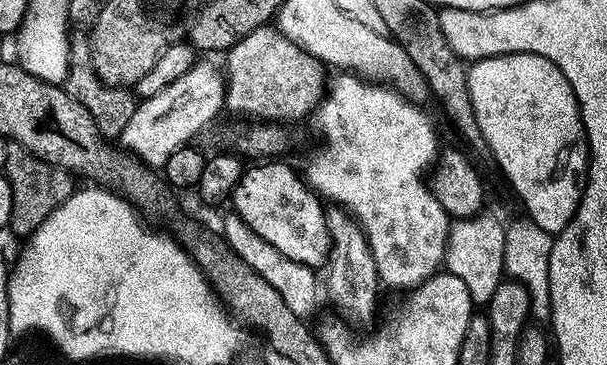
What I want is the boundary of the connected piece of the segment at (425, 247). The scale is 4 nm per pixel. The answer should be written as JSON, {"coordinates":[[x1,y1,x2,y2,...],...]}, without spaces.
{"coordinates":[[337,73,334,79,332,76,325,98,317,104,311,119,349,119,349,161,307,161,303,170,305,182,322,200,334,199,354,215,350,216,359,224,369,245,378,280,400,293,438,274,445,262,451,226,451,217,443,205,439,205,427,182,427,172,439,154,437,131,428,113,417,107,420,106,414,100,405,98,392,86,370,81,356,73]]}

